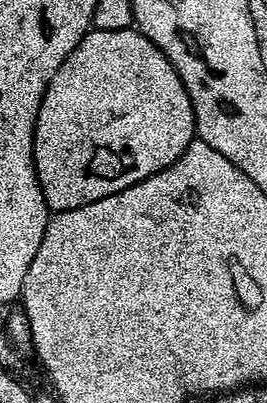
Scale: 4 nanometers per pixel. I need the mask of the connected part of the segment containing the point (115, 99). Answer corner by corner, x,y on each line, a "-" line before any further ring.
132,26
125,30
92,30
85,33
79,45
73,49
61,62
57,74
49,82
49,86
43,95
43,101
39,107
39,117
35,123
35,169
41,190
45,194
45,202
52,213
73,210
77,206
85,206
89,202
97,202
97,198
105,198
109,194
117,194
117,190
125,190
177,162
181,154
196,139
195,115
189,94
169,58
145,34
141,34
138,28

